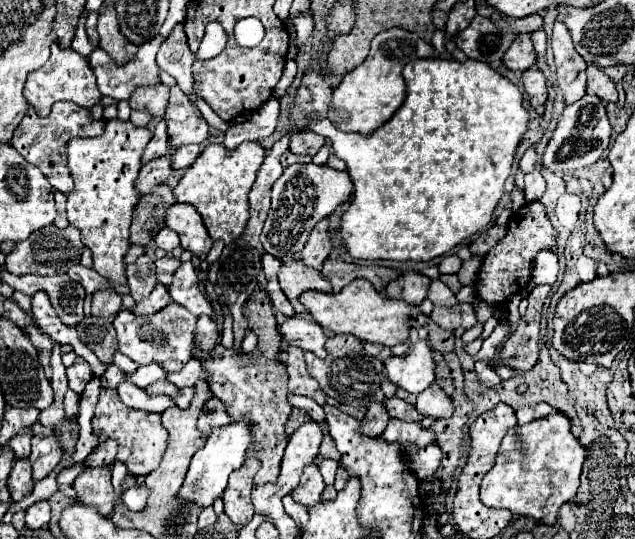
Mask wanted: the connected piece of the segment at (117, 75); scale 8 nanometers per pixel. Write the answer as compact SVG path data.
M164 24L160 34L148 42L144 42L140 45L139 50L134 56L134 60L126 62L126 64L114 64L114 60L102 50L102 48L96 48L92 54L90 54L90 66L96 74L96 80L98 80L98 90L104 94L104 96L110 96L114 100L128 100L130 94L134 92L134 88L138 86L154 86L160 82L158 78L158 64L156 63L156 55L160 48L160 44L164 42L164 38L174 30L174 26L170 24Z

